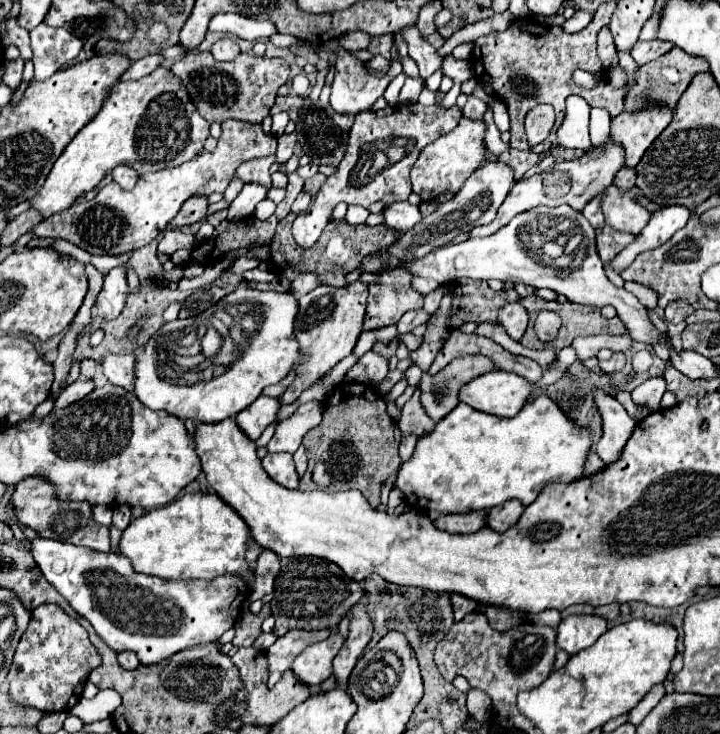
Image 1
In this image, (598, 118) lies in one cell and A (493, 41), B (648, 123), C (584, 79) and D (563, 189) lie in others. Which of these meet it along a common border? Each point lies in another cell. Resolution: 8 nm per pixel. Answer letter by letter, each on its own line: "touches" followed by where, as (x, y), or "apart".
A: touches (603, 110)
B: touches (609, 129)
C: apart
D: touches (603, 148)

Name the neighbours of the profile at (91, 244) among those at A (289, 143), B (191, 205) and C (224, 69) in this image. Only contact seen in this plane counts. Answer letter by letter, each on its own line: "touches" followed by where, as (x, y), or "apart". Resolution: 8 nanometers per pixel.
A: touches (276, 145)
B: touches (182, 205)
C: touches (240, 120)

